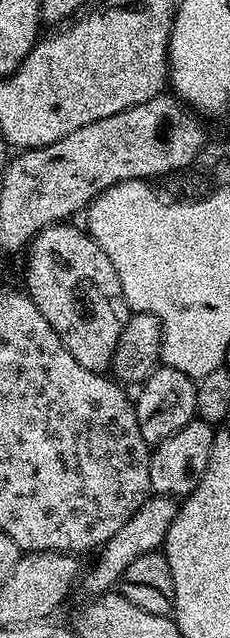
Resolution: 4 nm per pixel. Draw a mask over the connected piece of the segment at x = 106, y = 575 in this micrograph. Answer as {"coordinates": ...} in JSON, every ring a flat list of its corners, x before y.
{"coordinates":[[159,494,149,495,142,506,138,506,138,510,134,514,134,518,130,518,130,522,126,522,126,526,122,526,122,530,118,530,118,534,114,534,114,538,110,538,99,549,96,561,92,564,92,569,85,571,82,576,82,588,88,594,101,594,113,591,119,585,122,574,126,570,126,566,130,566,130,562,135,562,137,558,142,558,142,554,150,554,157,551,163,545,166,534,170,530,170,526,176,517,178,504,171,496,161,496]]}

